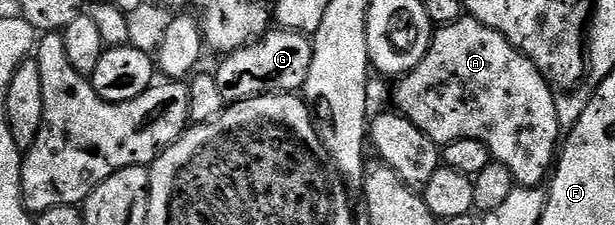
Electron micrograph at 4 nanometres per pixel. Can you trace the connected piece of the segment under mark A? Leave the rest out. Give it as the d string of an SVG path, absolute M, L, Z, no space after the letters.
M469 17L457 19L455 23L449 23L446 27L438 27L433 32L428 53L424 53L424 61L420 61L420 65L416 65L416 69L401 76L395 83L398 84L394 87L395 104L393 103L393 106L398 114L408 117L408 121L412 121L412 125L416 125L416 129L420 129L420 133L427 135L433 143L445 145L461 139L475 139L490 150L490 158L493 162L506 164L507 169L514 174L515 184L523 187L541 188L547 182L556 163L556 152L560 147L560 128L556 117L556 91L542 76L540 69L536 69L536 65L532 65L532 61L528 61L528 57L524 57L524 53L515 49L504 36L496 33L496 29L488 29L488 25Z

